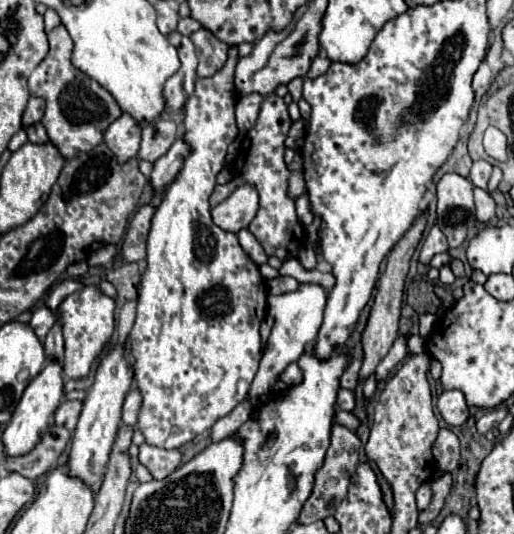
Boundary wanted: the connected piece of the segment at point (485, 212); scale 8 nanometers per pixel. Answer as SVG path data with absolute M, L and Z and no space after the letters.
M475 189L475 217L481 223L487 223L495 215L495 201L483 189Z

